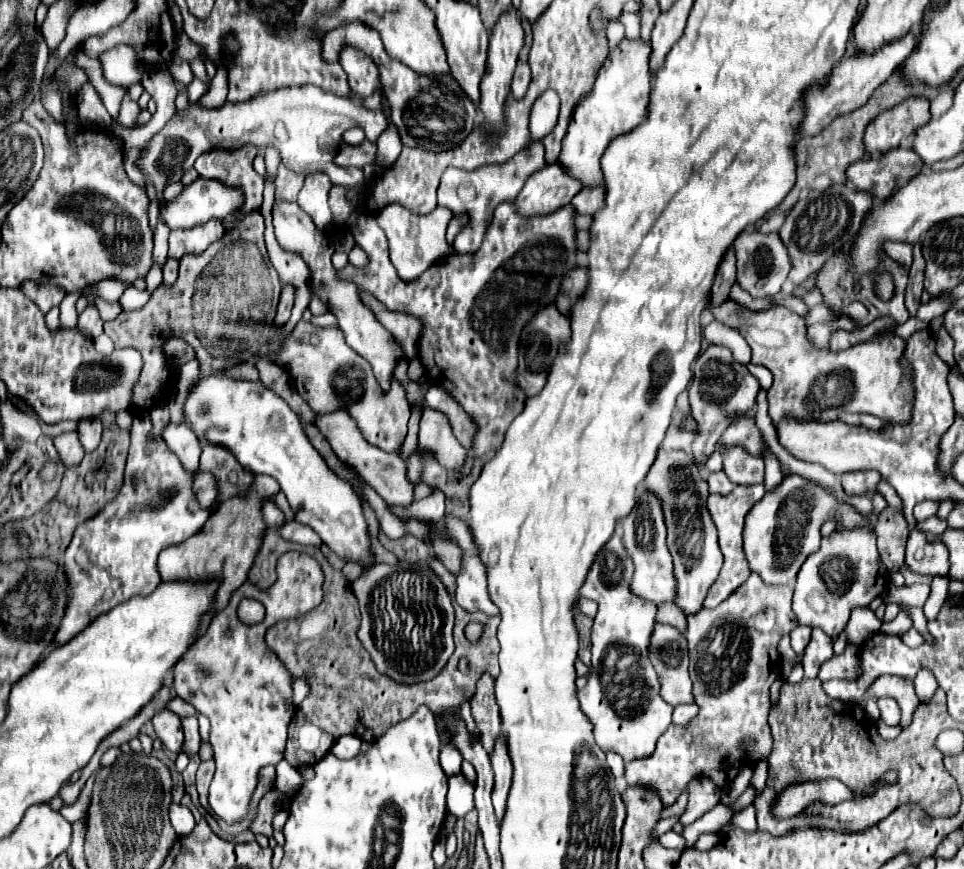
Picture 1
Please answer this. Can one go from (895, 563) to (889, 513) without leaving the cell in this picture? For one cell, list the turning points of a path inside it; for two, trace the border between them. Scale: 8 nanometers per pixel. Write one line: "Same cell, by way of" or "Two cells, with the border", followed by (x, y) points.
Same cell, by way of (881, 519)

